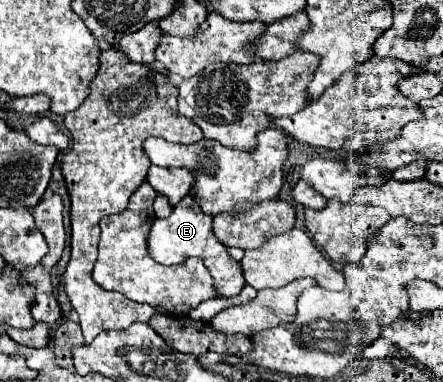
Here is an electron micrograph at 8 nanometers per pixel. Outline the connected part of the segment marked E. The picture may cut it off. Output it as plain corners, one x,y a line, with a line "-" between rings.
183,197
169,217
153,221
149,239
147,239
147,251
161,265
177,265
177,263
183,263
187,257
201,259
213,277
217,297
231,297
231,295
237,295
241,287
245,287
247,283
239,263
229,257
225,245
213,235
211,221
213,217
205,215
191,197

